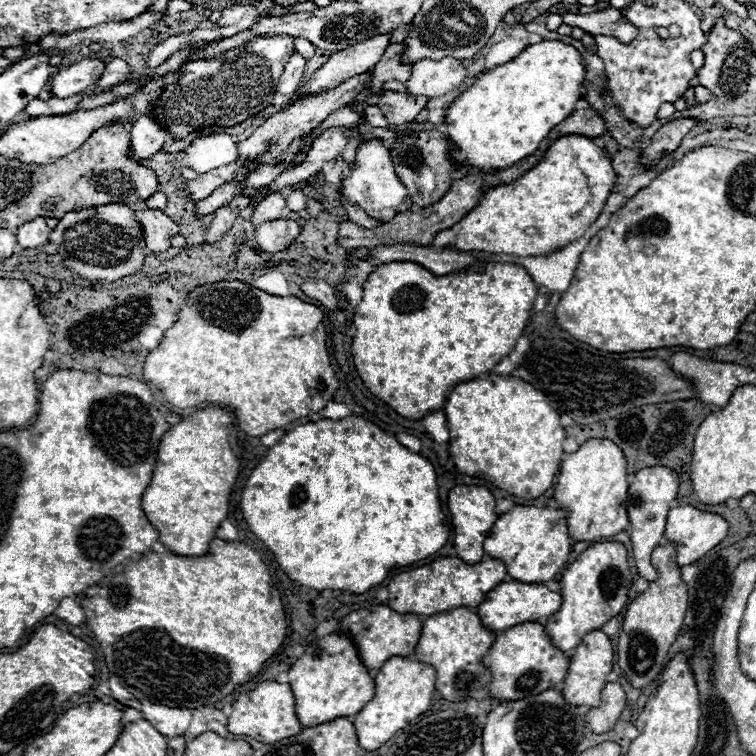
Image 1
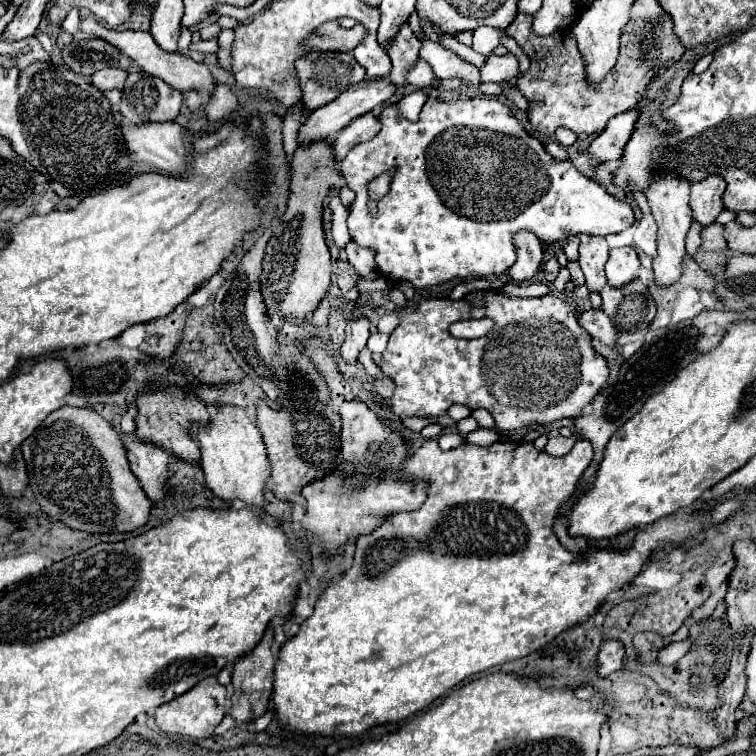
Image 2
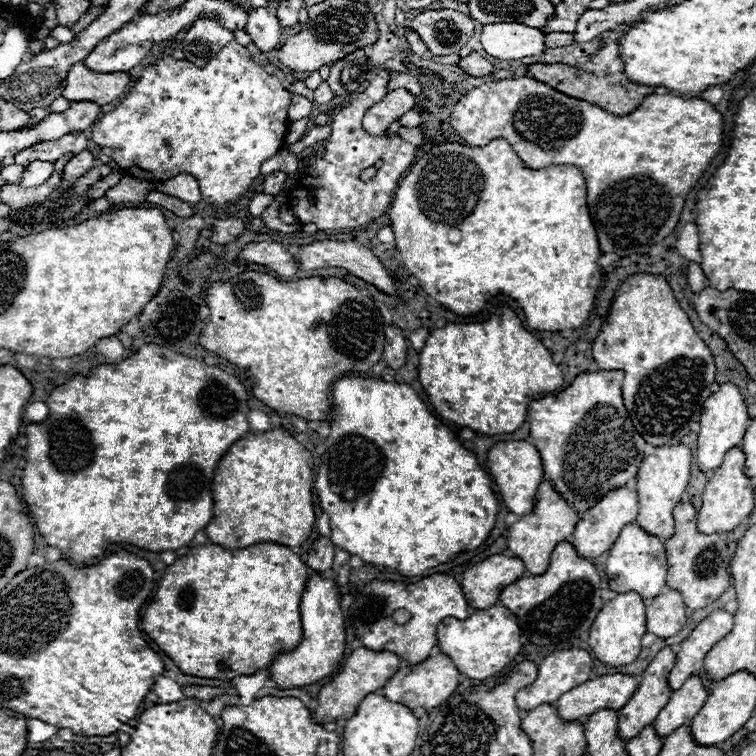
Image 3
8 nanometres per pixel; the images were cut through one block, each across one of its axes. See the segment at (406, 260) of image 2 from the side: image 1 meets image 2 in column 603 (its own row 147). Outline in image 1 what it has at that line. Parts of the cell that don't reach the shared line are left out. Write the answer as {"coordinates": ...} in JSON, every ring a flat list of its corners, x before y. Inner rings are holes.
{"coordinates":[[208,134,192,140,186,148,186,162,198,174,232,164,238,156,236,142,230,134]]}

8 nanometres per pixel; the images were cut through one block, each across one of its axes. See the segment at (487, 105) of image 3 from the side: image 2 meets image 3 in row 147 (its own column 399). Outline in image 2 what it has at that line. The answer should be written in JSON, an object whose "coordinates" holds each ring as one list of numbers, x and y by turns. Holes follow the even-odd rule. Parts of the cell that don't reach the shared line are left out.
{"coordinates":[[424,440,424,444,406,460,402,466,402,478,420,478,426,484,428,498,426,502,414,510,414,512,398,512,384,518,380,526,376,526,370,534,364,534,356,540,356,552,354,552,354,564,350,570,346,570,338,580,330,582,330,586,318,596,314,614,302,622,296,636,286,640,286,644,280,648,278,664,276,664,276,676,274,676,274,696,272,696,272,708,276,714,276,720,282,728,288,728,292,732,302,734,316,734,316,736,344,736,344,738,356,738,368,732,374,726,390,724,406,720,408,716,428,708,436,698,440,698,446,690,460,684,464,678,484,672,492,666,500,666,504,662,528,656,530,652,536,652,550,640,554,640,560,632,568,630,570,626,584,622,588,616,596,612,600,602,606,598,608,592,622,588,624,584,630,584,632,578,640,572,642,564,648,560,650,552,658,548,662,542,678,542,680,546,690,546,704,538,702,530,702,514,698,512,678,512,668,518,662,518,644,530,638,530,634,546,626,552,608,552,608,550,590,550,584,556,574,556,568,550,562,548,558,542,552,522,558,512,558,506,574,492,574,486,582,472,592,462,592,446,588,440,578,440,576,446,562,458,552,458,542,450,536,450,530,442,514,444,514,442,494,442,490,446,474,446,464,442,464,446,452,448,452,450,440,450,436,440]]}

